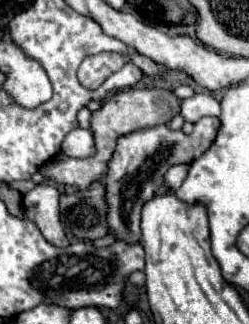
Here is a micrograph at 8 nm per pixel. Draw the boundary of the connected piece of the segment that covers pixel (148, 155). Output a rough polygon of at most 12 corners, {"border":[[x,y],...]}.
{"border":[[218,117],[190,135],[164,123],[118,137],[106,221],[138,243],[140,209],[174,163],[212,145]]}

